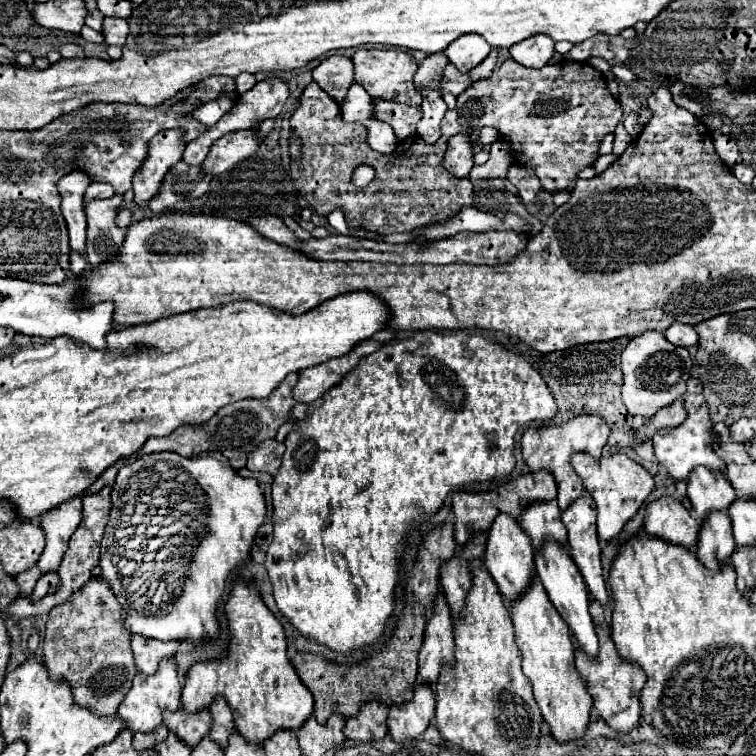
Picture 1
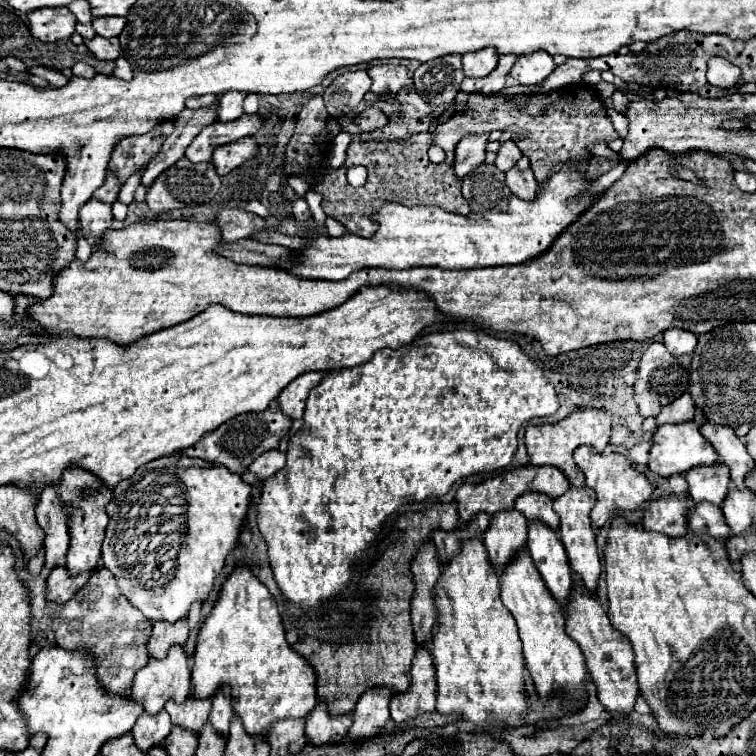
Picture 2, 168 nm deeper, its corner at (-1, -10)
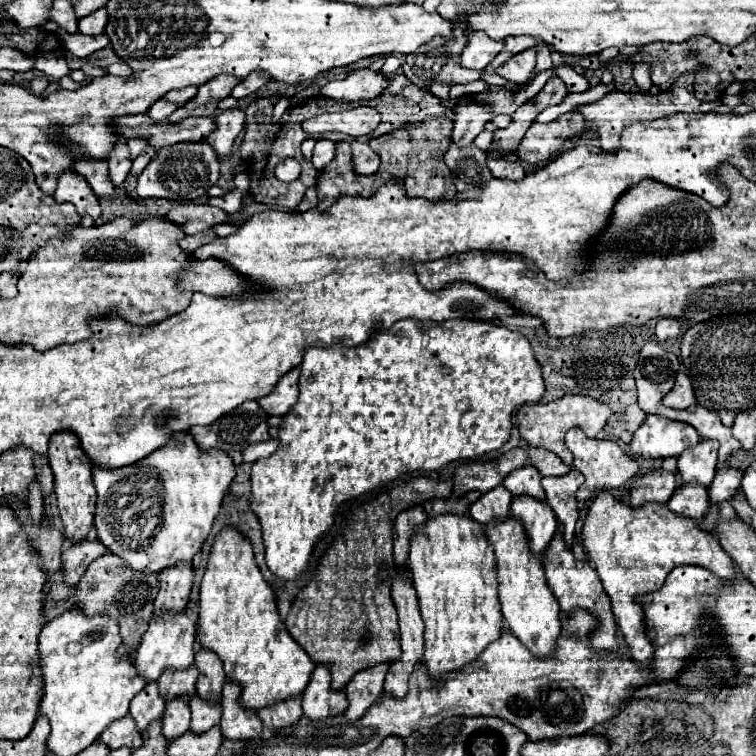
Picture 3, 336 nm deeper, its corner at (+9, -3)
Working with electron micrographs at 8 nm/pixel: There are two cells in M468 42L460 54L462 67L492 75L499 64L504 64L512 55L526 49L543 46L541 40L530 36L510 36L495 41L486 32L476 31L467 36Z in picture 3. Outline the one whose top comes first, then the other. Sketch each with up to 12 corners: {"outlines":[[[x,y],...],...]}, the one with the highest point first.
{"outlines":[[[486,32],[467,36],[460,54],[462,67],[482,72],[503,40]],[[510,36],[503,40],[503,51],[481,74],[492,75],[499,64],[512,55],[539,48],[541,40],[530,36]]]}

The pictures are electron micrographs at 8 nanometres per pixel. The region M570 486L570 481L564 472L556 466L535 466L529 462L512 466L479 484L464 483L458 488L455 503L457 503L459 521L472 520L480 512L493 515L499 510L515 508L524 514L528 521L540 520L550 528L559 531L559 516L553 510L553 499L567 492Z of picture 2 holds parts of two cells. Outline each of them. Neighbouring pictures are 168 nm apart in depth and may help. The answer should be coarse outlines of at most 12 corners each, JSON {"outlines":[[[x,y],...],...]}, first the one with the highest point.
{"outlines":[[[529,462],[458,488],[459,521],[514,508],[525,492],[555,499],[570,481]],[[525,492],[514,508],[559,531],[550,495]]]}

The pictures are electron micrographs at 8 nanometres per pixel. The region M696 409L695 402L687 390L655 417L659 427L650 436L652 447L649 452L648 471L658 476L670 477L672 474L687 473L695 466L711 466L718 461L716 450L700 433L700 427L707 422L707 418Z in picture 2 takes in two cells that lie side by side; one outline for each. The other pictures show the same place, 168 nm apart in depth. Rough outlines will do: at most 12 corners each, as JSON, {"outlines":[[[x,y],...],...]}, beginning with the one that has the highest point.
{"outlines":[[[689,391],[663,408],[657,424],[688,422],[695,418]],[[702,413],[651,434],[648,471],[662,477],[718,461]]]}

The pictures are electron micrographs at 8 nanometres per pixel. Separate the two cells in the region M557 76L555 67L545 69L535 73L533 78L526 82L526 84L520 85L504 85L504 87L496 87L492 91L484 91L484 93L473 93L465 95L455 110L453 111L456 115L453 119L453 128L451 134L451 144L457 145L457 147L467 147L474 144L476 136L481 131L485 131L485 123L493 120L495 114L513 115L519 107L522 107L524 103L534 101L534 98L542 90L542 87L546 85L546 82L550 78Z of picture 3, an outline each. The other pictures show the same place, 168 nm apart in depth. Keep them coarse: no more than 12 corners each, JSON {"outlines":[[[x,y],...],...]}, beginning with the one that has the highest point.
{"outlines":[[[555,67],[520,85],[465,95],[493,114],[513,115],[534,98]],[[462,100],[455,110],[451,144],[467,147],[495,117]]]}

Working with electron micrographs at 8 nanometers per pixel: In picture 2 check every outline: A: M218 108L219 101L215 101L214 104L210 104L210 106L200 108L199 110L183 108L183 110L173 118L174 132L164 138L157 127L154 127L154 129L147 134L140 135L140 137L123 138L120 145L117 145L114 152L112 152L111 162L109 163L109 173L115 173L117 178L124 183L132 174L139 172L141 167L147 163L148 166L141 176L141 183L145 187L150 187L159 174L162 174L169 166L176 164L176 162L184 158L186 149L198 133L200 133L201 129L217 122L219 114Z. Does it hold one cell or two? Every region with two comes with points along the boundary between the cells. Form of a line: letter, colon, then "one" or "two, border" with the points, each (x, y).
A: two, border (163, 138), (155, 155), (146, 162)

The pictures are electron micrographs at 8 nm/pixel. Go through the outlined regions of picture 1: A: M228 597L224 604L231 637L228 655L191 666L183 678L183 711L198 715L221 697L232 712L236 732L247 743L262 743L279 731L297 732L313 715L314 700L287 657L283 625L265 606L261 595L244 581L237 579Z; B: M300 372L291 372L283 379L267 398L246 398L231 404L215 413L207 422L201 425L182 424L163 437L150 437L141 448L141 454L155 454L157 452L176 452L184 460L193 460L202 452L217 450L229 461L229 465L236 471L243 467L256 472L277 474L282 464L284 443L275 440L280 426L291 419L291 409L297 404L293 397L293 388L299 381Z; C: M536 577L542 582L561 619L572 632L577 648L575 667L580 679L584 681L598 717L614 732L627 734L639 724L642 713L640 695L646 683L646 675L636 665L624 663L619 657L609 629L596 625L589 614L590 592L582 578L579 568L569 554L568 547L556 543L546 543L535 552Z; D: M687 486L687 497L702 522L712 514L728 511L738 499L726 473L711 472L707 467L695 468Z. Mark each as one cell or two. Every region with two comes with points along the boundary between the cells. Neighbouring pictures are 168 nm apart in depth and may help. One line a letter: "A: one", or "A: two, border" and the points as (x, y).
A: one
B: two, border (274, 439), (268, 438), (259, 443), (248, 454), (245, 461), (246, 466)
C: two, border (596, 625), (598, 653), (595, 658), (593, 660), (583, 651), (577, 650)
D: one

